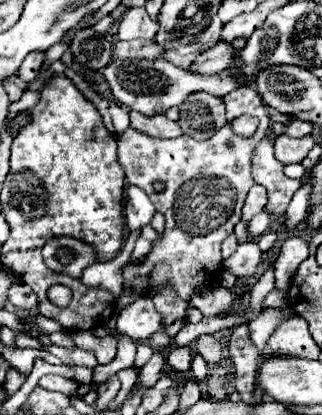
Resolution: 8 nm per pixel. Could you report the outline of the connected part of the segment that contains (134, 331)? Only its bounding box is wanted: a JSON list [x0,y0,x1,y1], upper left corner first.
[117,296,163,340]

